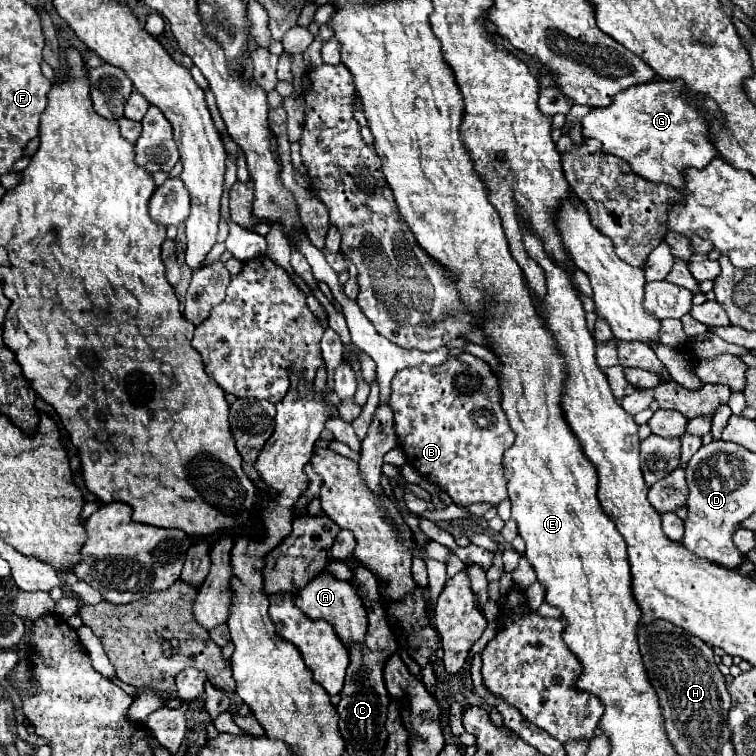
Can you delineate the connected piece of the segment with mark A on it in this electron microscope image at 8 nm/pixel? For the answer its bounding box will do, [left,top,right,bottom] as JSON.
[296,572,368,646]

